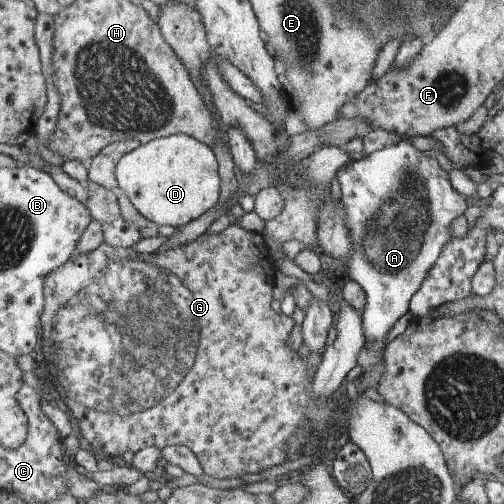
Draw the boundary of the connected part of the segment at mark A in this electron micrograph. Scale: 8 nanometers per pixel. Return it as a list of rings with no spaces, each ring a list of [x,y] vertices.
[[[400,141],[397,144],[392,144],[391,146],[385,146],[381,150],[366,156],[362,160],[352,160],[348,163],[338,174],[338,180],[340,183],[341,197],[340,201],[347,212],[347,226],[351,232],[351,242],[353,242],[353,252],[351,252],[351,262],[347,266],[345,277],[347,279],[352,279],[358,284],[361,284],[363,290],[365,290],[367,304],[365,304],[365,311],[363,313],[363,323],[365,326],[365,336],[367,336],[367,342],[365,348],[361,350],[359,354],[358,365],[362,369],[362,376],[360,377],[360,389],[364,388],[375,388],[377,389],[377,384],[379,383],[379,378],[383,374],[383,364],[381,350],[385,346],[385,336],[389,332],[391,325],[399,319],[403,314],[409,310],[410,299],[414,297],[418,290],[422,286],[422,282],[425,280],[427,274],[431,269],[434,268],[434,264],[438,261],[441,256],[443,249],[446,245],[449,245],[451,240],[449,240],[449,222],[459,216],[463,210],[465,210],[465,202],[463,202],[464,196],[453,190],[447,172],[441,170],[440,166],[437,164],[435,158],[425,156],[423,152],[415,150],[408,141]]]

